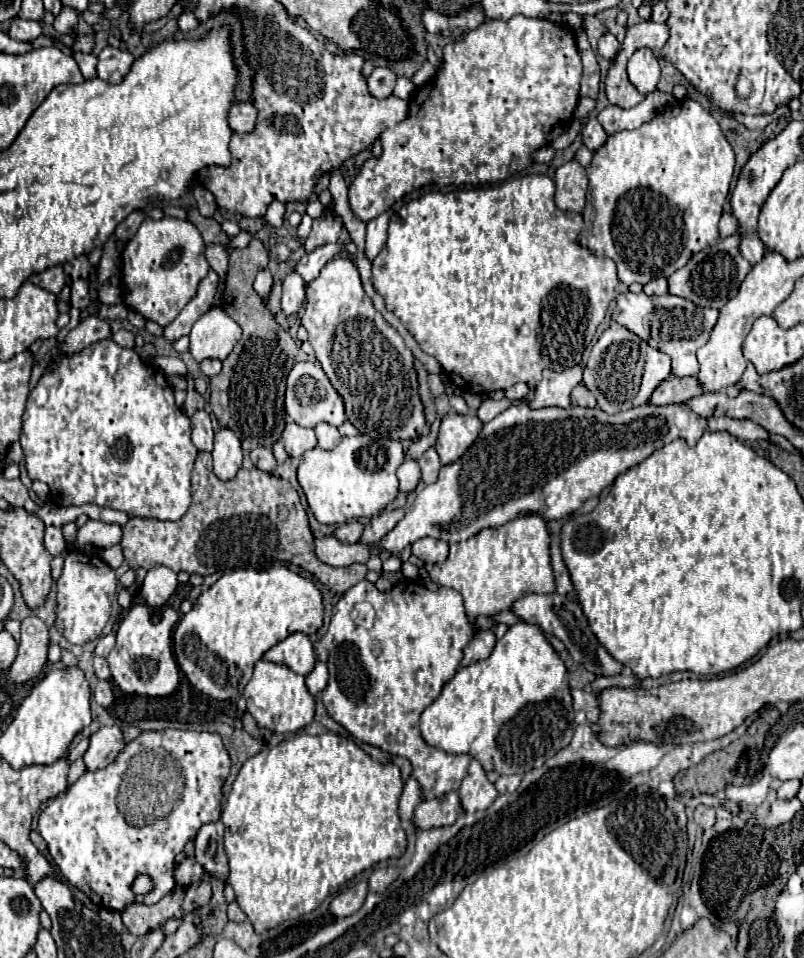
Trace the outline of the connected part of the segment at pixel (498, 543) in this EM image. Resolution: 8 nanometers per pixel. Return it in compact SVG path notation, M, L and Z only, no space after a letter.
M528 514L496 530L480 530L480 534L452 544L444 563L436 564L429 577L421 579L422 584L429 582L458 590L464 596L470 620L504 612L524 594L556 592L550 566L550 534L544 518Z

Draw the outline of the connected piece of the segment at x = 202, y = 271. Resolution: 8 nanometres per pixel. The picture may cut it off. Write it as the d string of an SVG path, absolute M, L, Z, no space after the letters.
M164 216L160 220L148 218L122 252L124 304L146 320L168 326L196 296L198 282L208 274L208 270L210 266L204 256L204 242L192 222L172 216Z

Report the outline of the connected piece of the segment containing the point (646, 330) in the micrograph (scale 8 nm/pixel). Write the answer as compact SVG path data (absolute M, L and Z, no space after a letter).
M626 292L618 296L618 306L612 310L612 320L634 332L638 338L646 340L652 348L668 354L672 358L672 376L694 376L700 368L696 350L708 342L710 332L718 320L718 310L688 304L688 300L672 294L646 296L644 292Z

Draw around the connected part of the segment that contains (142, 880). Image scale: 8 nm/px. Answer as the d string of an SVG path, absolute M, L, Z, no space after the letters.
M148 875L138 876L132 886L134 893L144 895L149 893L153 888L153 882Z

